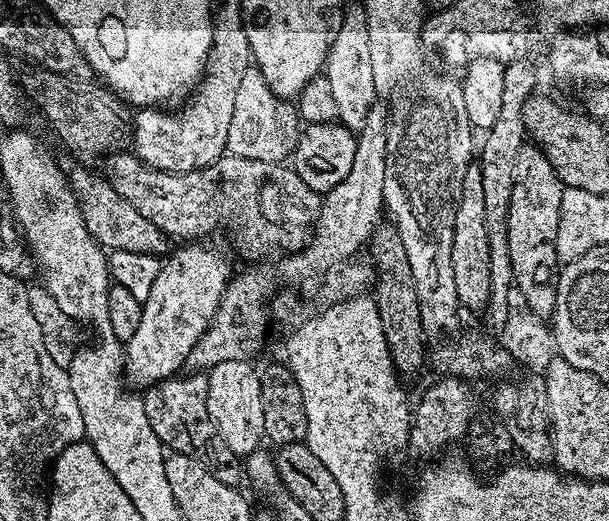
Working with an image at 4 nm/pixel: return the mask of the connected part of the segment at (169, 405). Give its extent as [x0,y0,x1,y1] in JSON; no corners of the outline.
[143,371,242,487]

